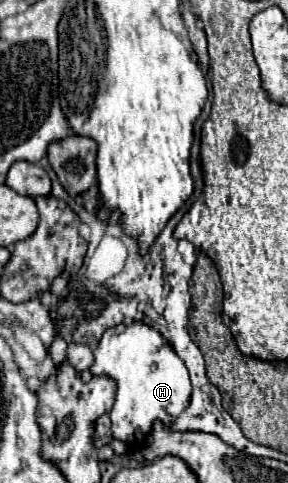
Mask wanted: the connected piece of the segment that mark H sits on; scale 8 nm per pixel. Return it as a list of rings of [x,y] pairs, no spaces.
[[[143,322],[117,324],[109,328],[95,348],[91,372],[95,376],[111,376],[117,382],[117,398],[111,410],[113,436],[129,448],[141,448],[155,418],[171,424],[189,404],[189,374],[171,344],[153,326]]]

